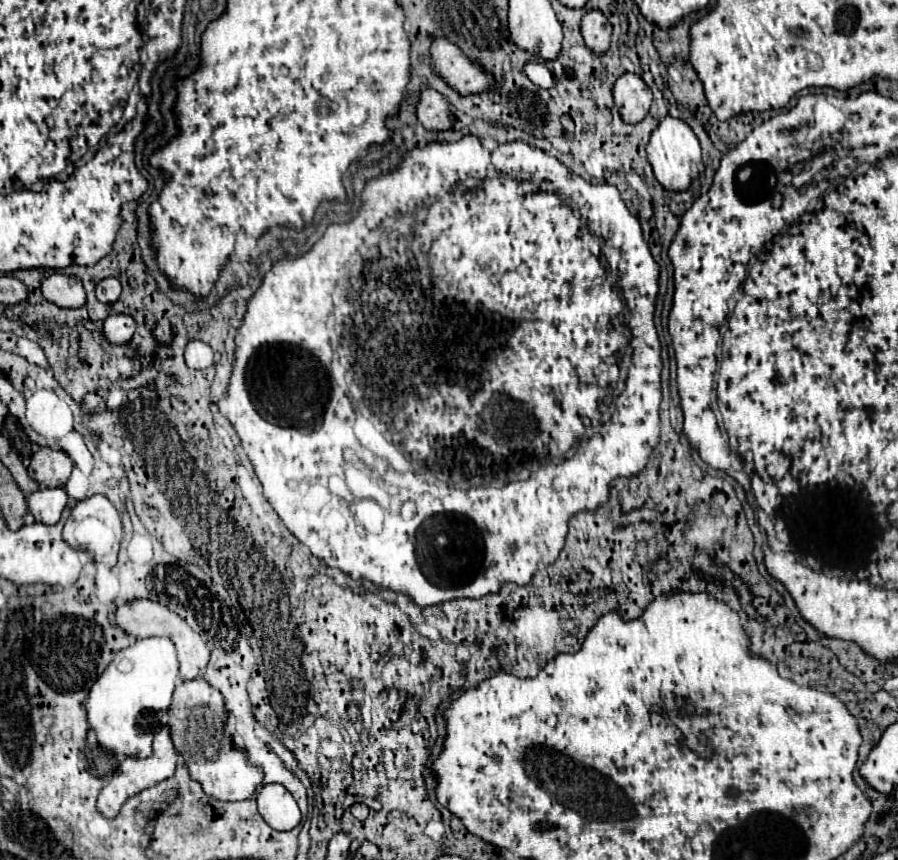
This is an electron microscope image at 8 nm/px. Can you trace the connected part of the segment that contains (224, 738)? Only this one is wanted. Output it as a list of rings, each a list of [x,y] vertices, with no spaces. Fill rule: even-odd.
[[[199,675],[193,681],[183,681],[173,693],[173,703],[167,711],[167,727],[171,729],[171,739],[175,751],[185,759],[189,775],[201,785],[201,789],[219,801],[241,801],[253,797],[261,785],[263,773],[247,763],[243,749],[235,749],[229,735],[225,735],[227,713],[223,707],[223,697],[213,691],[209,683]]]

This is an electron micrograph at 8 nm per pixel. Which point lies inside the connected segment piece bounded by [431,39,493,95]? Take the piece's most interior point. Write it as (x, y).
(462, 74)

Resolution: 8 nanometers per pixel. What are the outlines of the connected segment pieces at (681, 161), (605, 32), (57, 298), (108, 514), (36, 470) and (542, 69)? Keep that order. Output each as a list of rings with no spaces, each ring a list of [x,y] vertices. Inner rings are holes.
[[[665,117],[659,123],[659,127],[653,131],[651,141],[647,145],[647,155],[649,155],[649,163],[653,167],[655,179],[667,191],[687,191],[691,181],[693,181],[693,177],[695,177],[695,173],[699,173],[699,169],[701,169],[699,139],[691,131],[691,127],[685,121],[681,121],[681,119]],[[695,167],[697,167],[697,171],[695,171]]]
[[[589,11],[581,23],[581,35],[595,55],[603,55],[611,43],[611,23],[601,11]]]
[[[53,273],[41,281],[41,293],[47,301],[59,307],[81,307],[85,305],[85,289],[77,277]]]
[[[93,495],[89,499],[79,501],[71,509],[69,519],[65,521],[63,541],[67,545],[71,545],[73,549],[87,551],[93,557],[93,561],[113,567],[117,563],[117,551],[119,551],[119,543],[121,543],[121,517],[119,517],[119,511],[103,495]]]
[[[39,447],[29,463],[29,475],[47,487],[63,487],[73,471],[73,461],[65,451]]]
[[[525,63],[525,75],[527,75],[537,87],[543,87],[543,89],[553,87],[553,75],[551,75],[551,71],[547,69],[545,63]]]

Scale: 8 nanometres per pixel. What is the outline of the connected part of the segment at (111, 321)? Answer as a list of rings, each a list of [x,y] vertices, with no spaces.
[[[109,315],[103,323],[103,335],[113,345],[125,345],[135,333],[135,321],[131,315]]]

